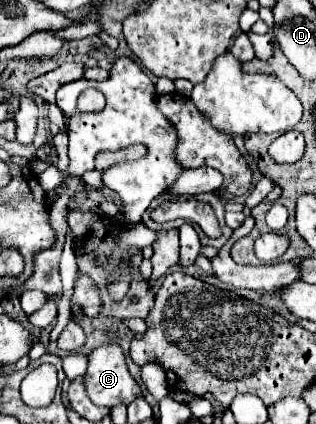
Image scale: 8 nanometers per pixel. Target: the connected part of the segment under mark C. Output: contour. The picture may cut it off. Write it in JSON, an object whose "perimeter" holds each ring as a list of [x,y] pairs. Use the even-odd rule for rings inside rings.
{"perimeter":[[[107,342],[101,344],[99,348],[95,348],[89,354],[89,368],[87,368],[87,394],[93,400],[93,404],[97,406],[117,406],[119,402],[129,404],[135,396],[141,396],[141,388],[139,384],[133,380],[133,376],[129,374],[127,368],[127,356],[123,352],[123,348],[115,342]]]}

